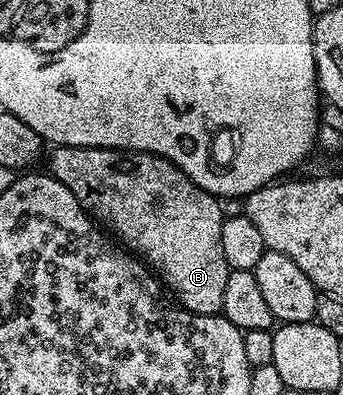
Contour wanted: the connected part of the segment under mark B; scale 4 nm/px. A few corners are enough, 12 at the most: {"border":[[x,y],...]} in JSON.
{"border":[[139,150],[48,173],[183,310],[222,313],[223,203]]}

